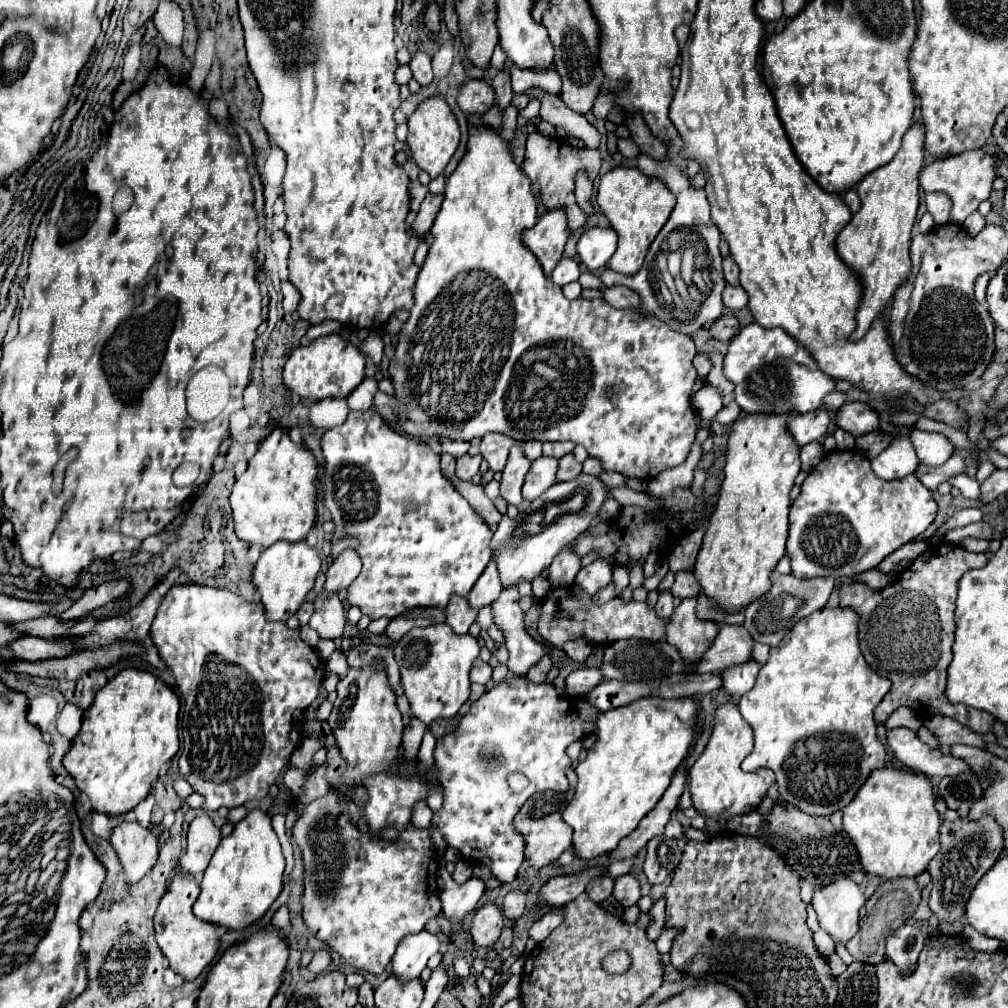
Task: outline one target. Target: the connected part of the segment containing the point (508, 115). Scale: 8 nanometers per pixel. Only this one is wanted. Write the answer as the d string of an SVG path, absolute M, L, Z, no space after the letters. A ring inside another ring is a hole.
M511 103L511 105L505 109L505 113L503 113L503 131L501 131L501 137L507 139L507 141L511 141L511 137L513 137L517 113L519 113L519 109L517 109L513 103Z

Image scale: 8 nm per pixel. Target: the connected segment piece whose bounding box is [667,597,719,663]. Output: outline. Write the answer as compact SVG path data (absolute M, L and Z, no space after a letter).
M697 597L683 599L667 625L667 641L677 647L681 657L689 663L697 661L719 633L719 623L697 619L695 605Z

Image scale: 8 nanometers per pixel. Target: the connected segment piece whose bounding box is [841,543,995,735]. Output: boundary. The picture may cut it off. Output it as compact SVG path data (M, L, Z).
M939 543L935 547L927 547L925 553L921 553L905 571L899 573L899 577L889 587L885 587L881 591L873 591L871 587L867 587L863 583L845 583L841 587L841 605L853 607L861 615L859 643L861 643L861 651L863 651L867 663L877 673L881 673L883 677L893 681L889 695L883 697L883 701L875 709L877 723L885 721L897 707L907 705L907 707L919 711L921 715L925 715L925 713L927 715L947 715L967 727L971 727L973 731L977 731L981 735L993 733L993 725L995 725L993 715L989 715L987 711L967 707L967 705L955 705L945 695L945 671L947 671L949 661L953 659L951 645L953 645L953 633L955 633L953 613L955 613L955 599L957 599L957 581L961 579L961 575L965 571L983 567L985 563L987 563L987 557L983 553L969 553L959 545Z

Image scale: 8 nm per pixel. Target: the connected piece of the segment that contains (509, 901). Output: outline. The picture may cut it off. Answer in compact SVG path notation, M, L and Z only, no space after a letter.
M509 891L503 901L503 913L509 919L519 919L527 909L527 893L525 891Z

